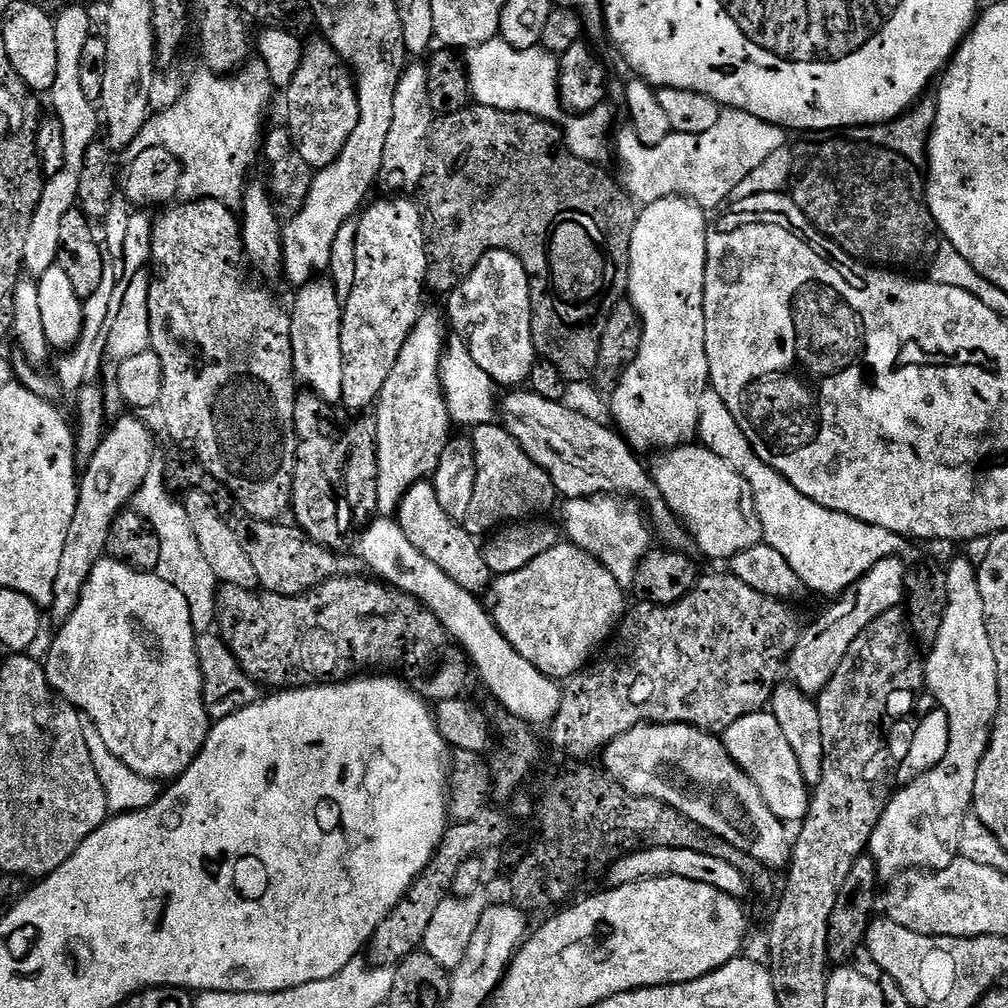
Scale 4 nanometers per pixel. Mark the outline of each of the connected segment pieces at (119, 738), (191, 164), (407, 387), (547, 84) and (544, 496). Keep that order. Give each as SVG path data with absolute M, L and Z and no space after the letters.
M101 558L99 562L94 566L94 570L90 574L90 578L86 582L86 586L82 590L82 598L78 602L78 606L74 610L74 614L70 614L70 618L65 624L59 625L58 631L60 633L56 636L56 641L52 644L52 649L48 652L48 660L43 661L44 672L48 676L48 685L52 687L52 691L60 695L63 700L68 700L75 708L79 708L81 713L87 719L94 722L94 726L98 726L98 734L102 734L102 742L106 742L106 747L110 749L110 754L114 754L114 758L118 758L122 762L126 762L126 766L130 766L130 770L134 770L139 776L144 776L147 780L155 780L157 782L171 782L180 776L189 768L194 762L196 755L202 750L202 746L206 742L208 737L208 730L210 727L210 717L206 706L204 705L204 691L202 690L202 670L198 666L198 650L196 649L196 637L197 632L194 630L194 626L190 622L190 606L186 606L186 598L182 598L182 593L179 590L174 590L174 586L170 586L170 582L161 580L159 576L150 572L137 572L135 568L126 566L120 560L113 560L111 558Z
M263 62L249 63L246 71L240 75L233 78L228 74L200 70L185 90L184 97L173 108L168 108L165 112L155 111L148 117L145 124L148 134L156 138L155 141L161 147L170 150L181 162L180 193L183 199L216 200L233 210L243 205L244 189L248 184L246 174L252 166L252 147L255 144L257 147L258 144L256 127L268 108L268 99L274 95L274 89Z
M421 315L406 338L402 354L398 354L398 362L394 362L394 370L390 370L390 378L386 378L386 386L382 386L374 408L378 442L378 506L384 514L395 513L410 486L431 477L442 458L442 450L446 450L453 435L454 423L440 380L440 358L446 347L446 320L440 316Z
M497 38L471 49L466 56L468 77L472 86L472 100L482 106L490 106L503 112L525 112L543 120L562 123L564 143L576 156L593 162L603 161L608 148L608 127L612 124L612 112L601 106L585 116L566 115L560 104L558 76L560 61L543 47L518 50L508 44L507 39Z
M503 423L473 427L470 439L476 463L474 498L470 502L470 514L466 514L462 522L469 534L484 538L495 533L501 526L548 514L544 512L555 506L558 493L546 470L542 470L542 466L538 466L538 462L534 462L534 458L530 458L526 450L522 450L520 443L508 433Z

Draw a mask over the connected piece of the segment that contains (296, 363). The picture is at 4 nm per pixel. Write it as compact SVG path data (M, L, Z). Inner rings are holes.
M313 278L297 292L300 293L296 301L290 304L292 366L297 381L305 389L316 392L327 404L339 405L342 401L342 297L328 278Z

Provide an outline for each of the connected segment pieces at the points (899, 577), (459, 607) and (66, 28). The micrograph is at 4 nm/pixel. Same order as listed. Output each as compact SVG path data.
M891 556L878 566L871 568L857 584L853 584L843 596L839 597L812 625L805 627L800 633L800 641L786 657L786 672L791 683L809 694L819 694L834 678L834 670L842 666L842 658L846 658L846 650L854 643L854 638L891 608L899 608L906 600L908 583L907 563L903 564L900 556Z
M377 518L361 532L364 532L358 536L361 561L367 567L369 564L383 583L421 600L439 618L448 635L467 653L479 683L481 680L492 691L505 713L526 720L532 726L547 725L556 719L556 713L560 710L561 685L555 679L544 676L518 654L496 628L491 611L480 605L481 597L477 593L458 586L450 574L438 570L438 566L434 566L434 562L430 562L430 558L426 558L426 554L422 554L410 538L406 538L395 519Z
M68 8L61 16L55 17L56 37L58 38L58 78L50 93L51 111L62 122L64 139L64 168L58 174L47 177L42 198L36 207L34 218L30 222L30 234L26 234L26 254L24 255L24 272L29 277L38 278L58 262L60 243L58 229L62 226L62 217L66 210L77 207L78 178L82 174L82 162L86 150L97 143L96 131L101 131L102 120L98 115L97 105L82 91L82 49L89 36L93 35L92 20L84 8Z

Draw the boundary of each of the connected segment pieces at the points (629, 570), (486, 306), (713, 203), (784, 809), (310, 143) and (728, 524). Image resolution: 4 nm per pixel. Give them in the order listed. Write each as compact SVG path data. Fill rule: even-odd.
M612 494L577 496L569 499L565 504L568 505L564 508L563 531L566 536L568 531L567 539L598 560L608 560L608 548L612 548L610 573L616 572L614 578L621 586L625 590L631 589L636 583L636 571L642 558L653 547L652 536L654 540L649 517L645 513L645 517L640 513L641 505L636 502L625 502Z
M493 252L477 260L480 261L473 266L472 273L469 271L447 297L447 319L451 327L452 324L456 327L455 335L466 342L474 361L495 385L523 385L538 359L532 341L532 299L525 261L523 264L515 252Z
M736 108L721 111L717 124L706 134L671 132L662 142L643 144L631 126L620 132L620 164L624 167L622 184L633 201L653 204L662 198L685 196L699 208L711 210L731 197L734 186L752 173L769 154L789 143L789 133L776 124Z
M768 710L738 718L734 726L723 729L722 739L734 763L756 783L762 798L766 798L766 806L774 810L777 818L785 822L803 821L808 813L810 786L802 778L798 758L794 758L794 750L790 750L790 742L786 742L786 734L782 734L778 718L774 718Z
M317 38L304 48L304 56L286 95L286 127L292 133L298 154L302 154L314 170L330 166L338 154L342 154L342 146L346 146L350 134L354 134L354 126L358 126L358 94L353 73L327 40Z
M695 443L673 448L661 456L664 457L650 468L657 493L685 525L691 528L692 524L695 543L696 540L700 543L710 559L731 561L742 550L750 550L750 546L763 541L764 531L750 482L738 470L718 458L718 454Z

